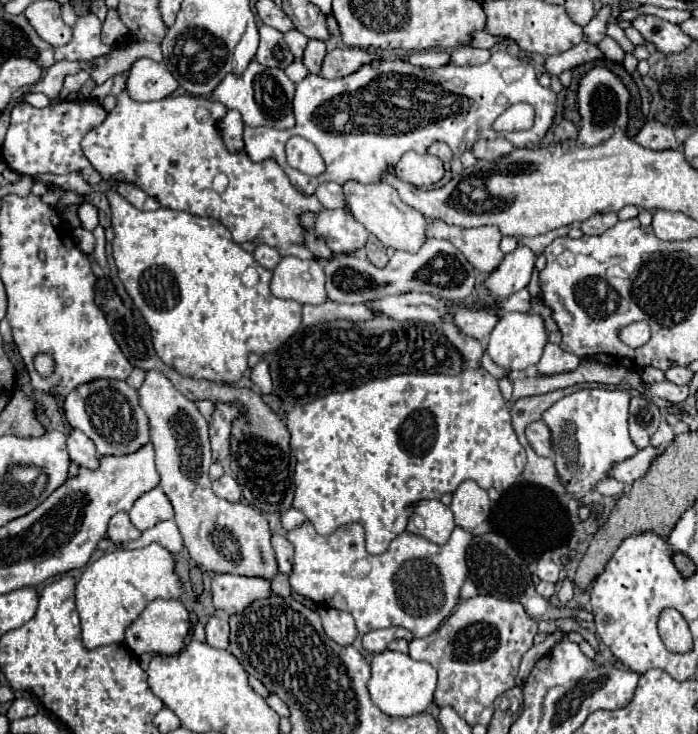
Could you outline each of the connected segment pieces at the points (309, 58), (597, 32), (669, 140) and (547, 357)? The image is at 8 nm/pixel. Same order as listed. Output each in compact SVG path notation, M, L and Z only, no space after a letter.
M310 40L306 50L304 50L302 62L312 74L318 74L320 66L322 66L322 60L324 60L324 54L326 54L326 44L322 40Z
M604 6L600 12L594 14L594 18L588 22L588 26L584 26L584 40L586 42L604 40L608 18L610 18L610 6Z
M650 120L644 124L644 128L634 136L634 142L638 142L644 148L650 150L674 150L678 148L678 140L674 136L674 130L666 124L660 124L656 120Z
M548 342L544 348L544 354L538 362L538 372L540 374L560 374L560 372L574 370L578 364L580 364L580 358L576 358L574 354L568 354L564 350L560 350L560 346Z

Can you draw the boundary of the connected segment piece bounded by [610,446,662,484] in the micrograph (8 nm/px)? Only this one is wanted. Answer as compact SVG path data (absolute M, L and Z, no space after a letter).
M648 446L648 448L640 450L638 454L634 454L632 458L616 464L616 466L612 468L612 474L610 474L610 476L616 478L616 480L622 480L622 482L626 482L626 484L632 484L634 480L642 478L642 476L648 472L650 464L652 464L660 454L662 454L662 448Z

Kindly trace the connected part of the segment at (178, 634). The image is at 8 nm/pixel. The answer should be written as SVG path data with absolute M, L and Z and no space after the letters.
M152 600L140 618L126 630L124 644L136 654L178 654L184 648L184 640L190 632L190 614L180 600Z

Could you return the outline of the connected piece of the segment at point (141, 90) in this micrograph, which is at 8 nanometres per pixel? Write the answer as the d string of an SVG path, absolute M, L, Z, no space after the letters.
M138 58L126 72L126 92L136 102L162 100L176 88L178 82L168 74L168 68L150 58Z

